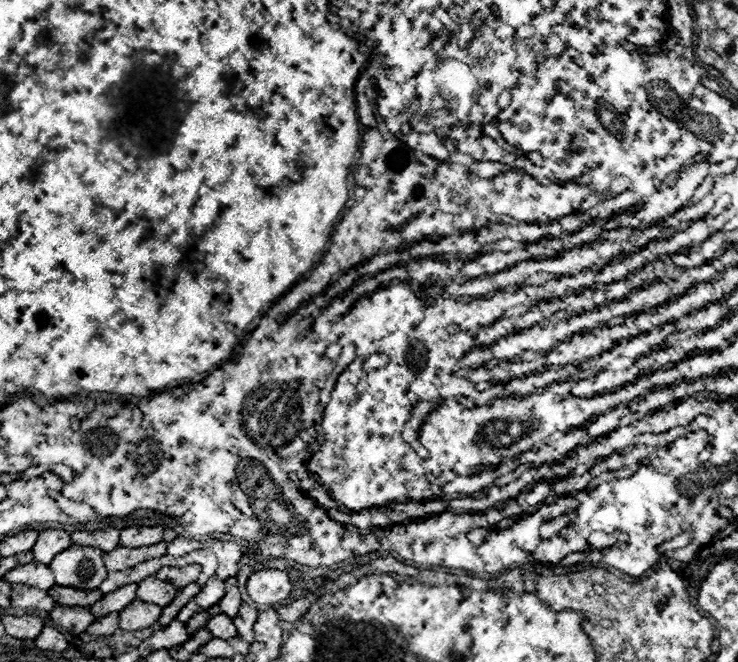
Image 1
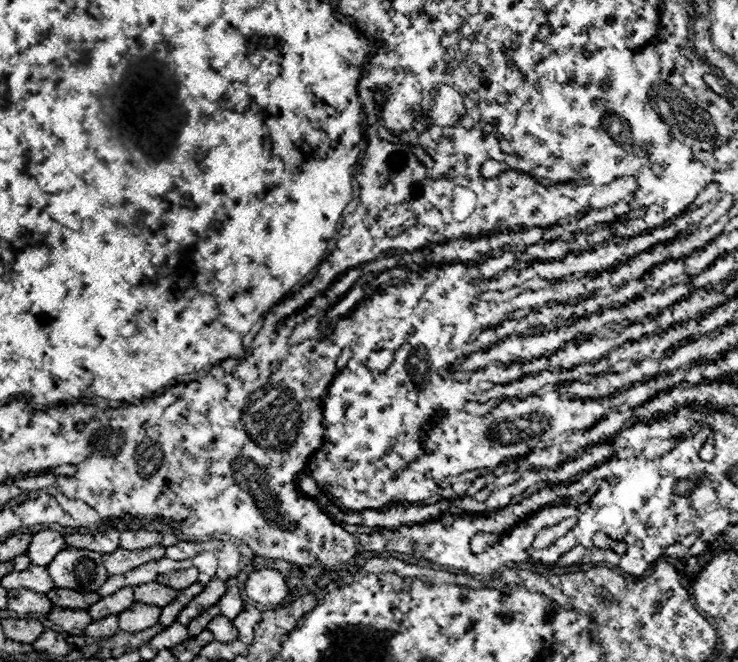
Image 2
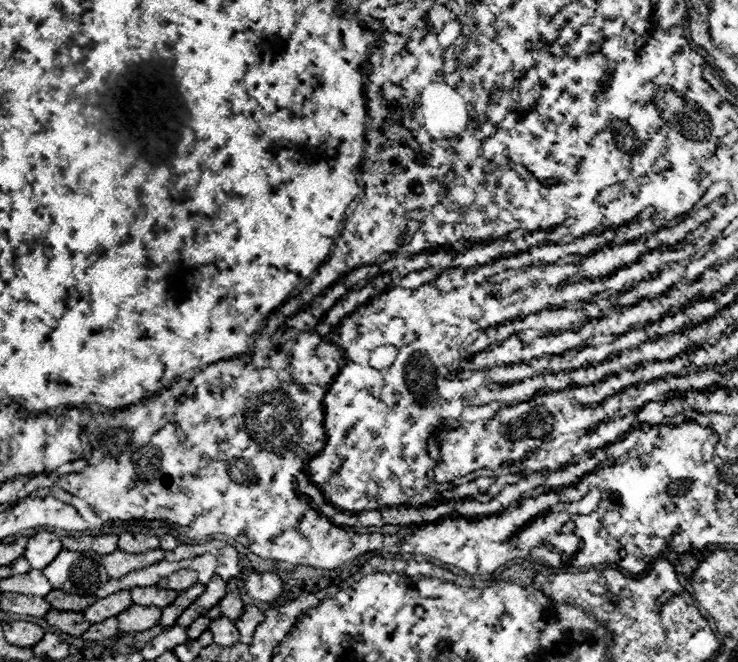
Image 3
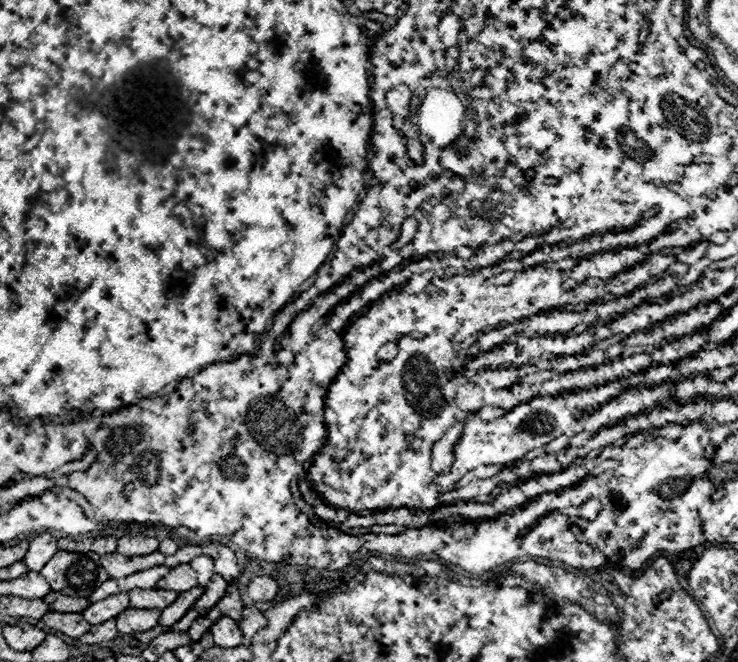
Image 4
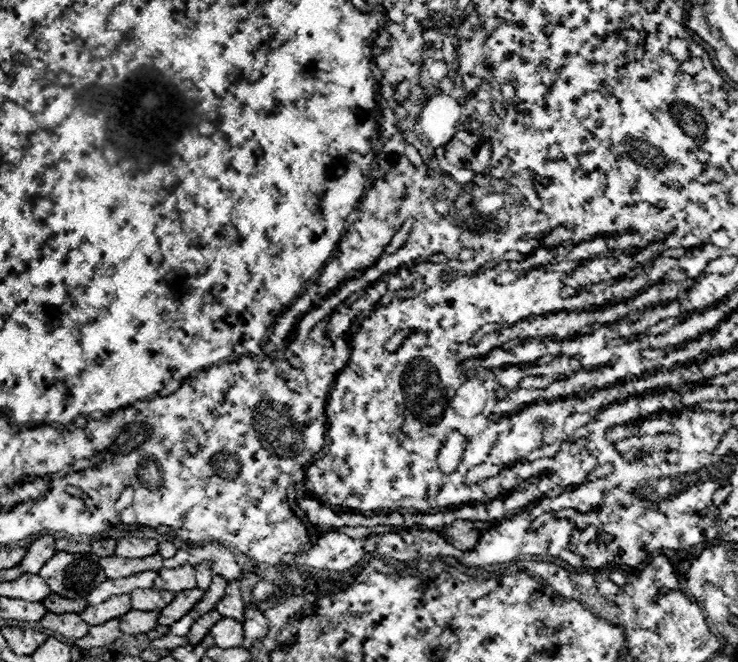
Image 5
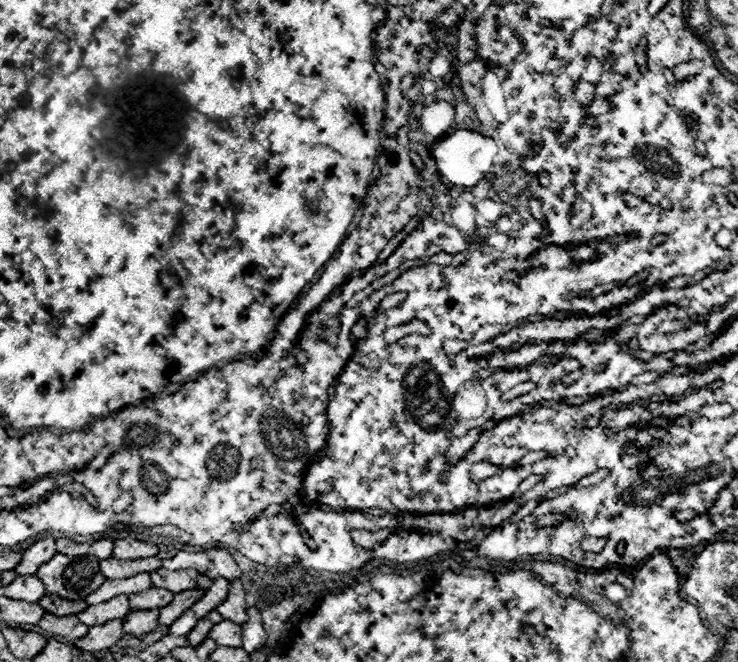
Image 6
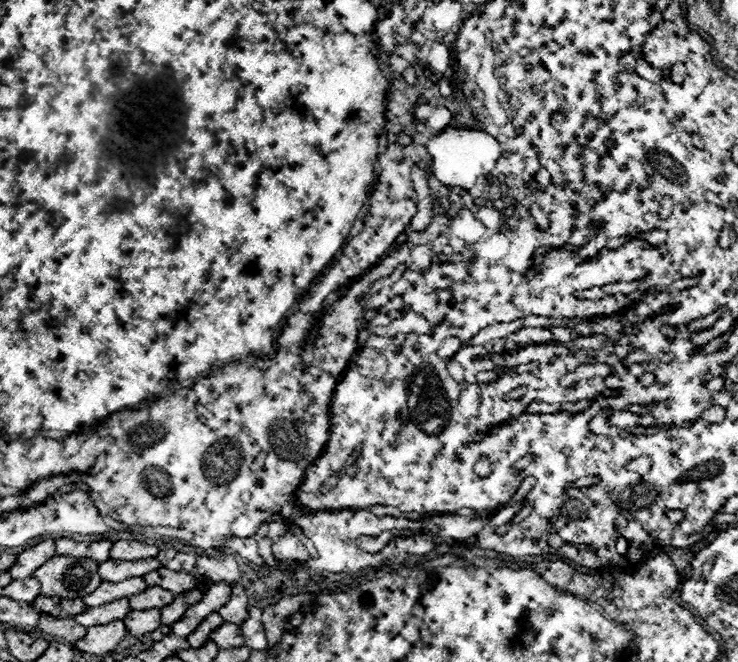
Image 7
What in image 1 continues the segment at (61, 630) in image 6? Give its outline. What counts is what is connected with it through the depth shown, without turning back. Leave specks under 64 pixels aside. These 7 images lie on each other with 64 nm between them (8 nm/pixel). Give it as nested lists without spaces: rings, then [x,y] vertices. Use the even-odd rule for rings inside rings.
[[[56,606],[56,610],[52,610],[50,618],[54,622],[58,622],[60,626],[72,630],[74,634],[86,632],[86,628],[94,622],[90,610],[80,608],[80,606]]]

